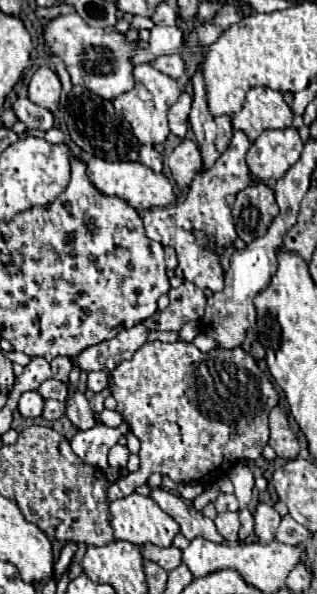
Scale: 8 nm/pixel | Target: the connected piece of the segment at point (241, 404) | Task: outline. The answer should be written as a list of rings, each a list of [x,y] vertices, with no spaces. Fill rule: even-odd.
[[[146,341],[132,359],[122,361],[116,369],[110,371],[108,387],[112,397],[116,399],[116,411],[122,415],[122,421],[128,423],[130,431],[140,439],[140,469],[136,473],[130,473],[128,481],[116,481],[106,489],[106,499],[110,501],[132,495],[136,487],[144,485],[144,481],[148,481],[152,473],[168,475],[174,483],[212,483],[224,477],[230,465],[234,465],[238,459],[258,459],[268,443],[268,413],[278,405],[278,393],[274,385],[258,367],[254,357],[242,347],[214,347],[212,351],[202,353],[198,347],[186,341]],[[202,429],[208,429],[212,433],[212,441],[208,447],[202,447],[198,443],[198,433]]]

